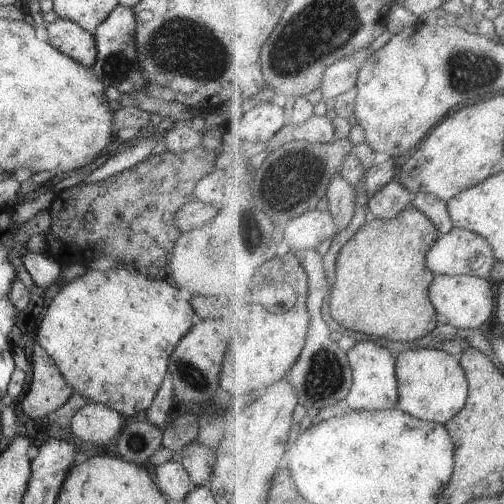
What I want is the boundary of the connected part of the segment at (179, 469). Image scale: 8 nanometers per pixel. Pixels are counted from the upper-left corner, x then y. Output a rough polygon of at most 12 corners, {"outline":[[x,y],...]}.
{"outline":[[170,460],[150,467],[160,492],[184,500],[196,488],[186,468]]}

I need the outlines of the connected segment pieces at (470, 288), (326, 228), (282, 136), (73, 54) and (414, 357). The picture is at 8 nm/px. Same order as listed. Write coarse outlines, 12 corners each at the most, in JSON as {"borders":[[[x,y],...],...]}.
{"borders":[[[437,275],[431,298],[459,329],[496,312],[486,277]],[[328,210],[307,212],[286,227],[300,252],[340,232]],[[326,115],[292,124],[270,142],[276,150],[294,140],[332,143],[337,126]],[[76,22],[47,24],[48,42],[90,69],[97,57],[93,34]],[[442,349],[397,357],[399,409],[450,422],[471,381]]]}

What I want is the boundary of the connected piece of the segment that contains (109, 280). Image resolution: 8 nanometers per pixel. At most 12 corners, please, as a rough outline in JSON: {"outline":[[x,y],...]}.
{"outline":[[104,265],[52,298],[37,343],[74,392],[146,413],[187,292]]}

